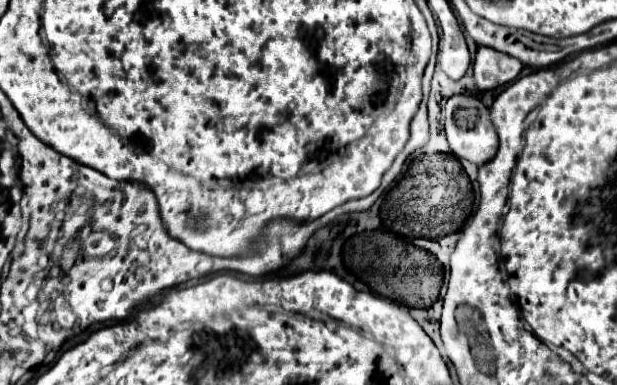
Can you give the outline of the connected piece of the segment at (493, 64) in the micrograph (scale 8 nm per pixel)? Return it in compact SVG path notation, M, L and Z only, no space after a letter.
M477 48L473 70L479 90L491 90L515 80L521 68L523 64L513 56L505 56L505 52L497 52L495 48Z

